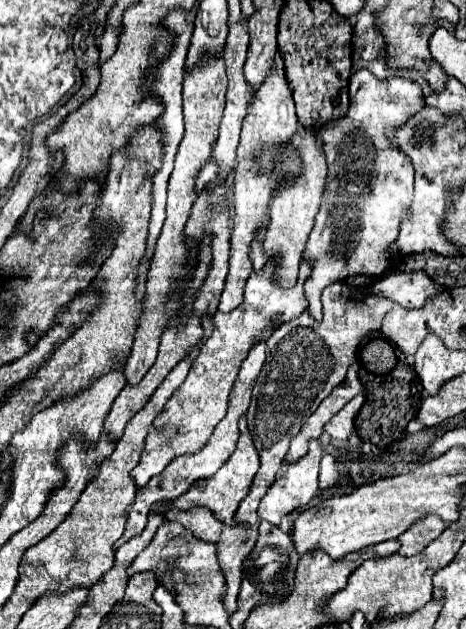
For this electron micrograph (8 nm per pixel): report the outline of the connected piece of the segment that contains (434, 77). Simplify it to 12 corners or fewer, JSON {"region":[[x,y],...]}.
{"region":[[431,60],[423,78],[433,92],[445,90],[449,76],[439,62]]}

